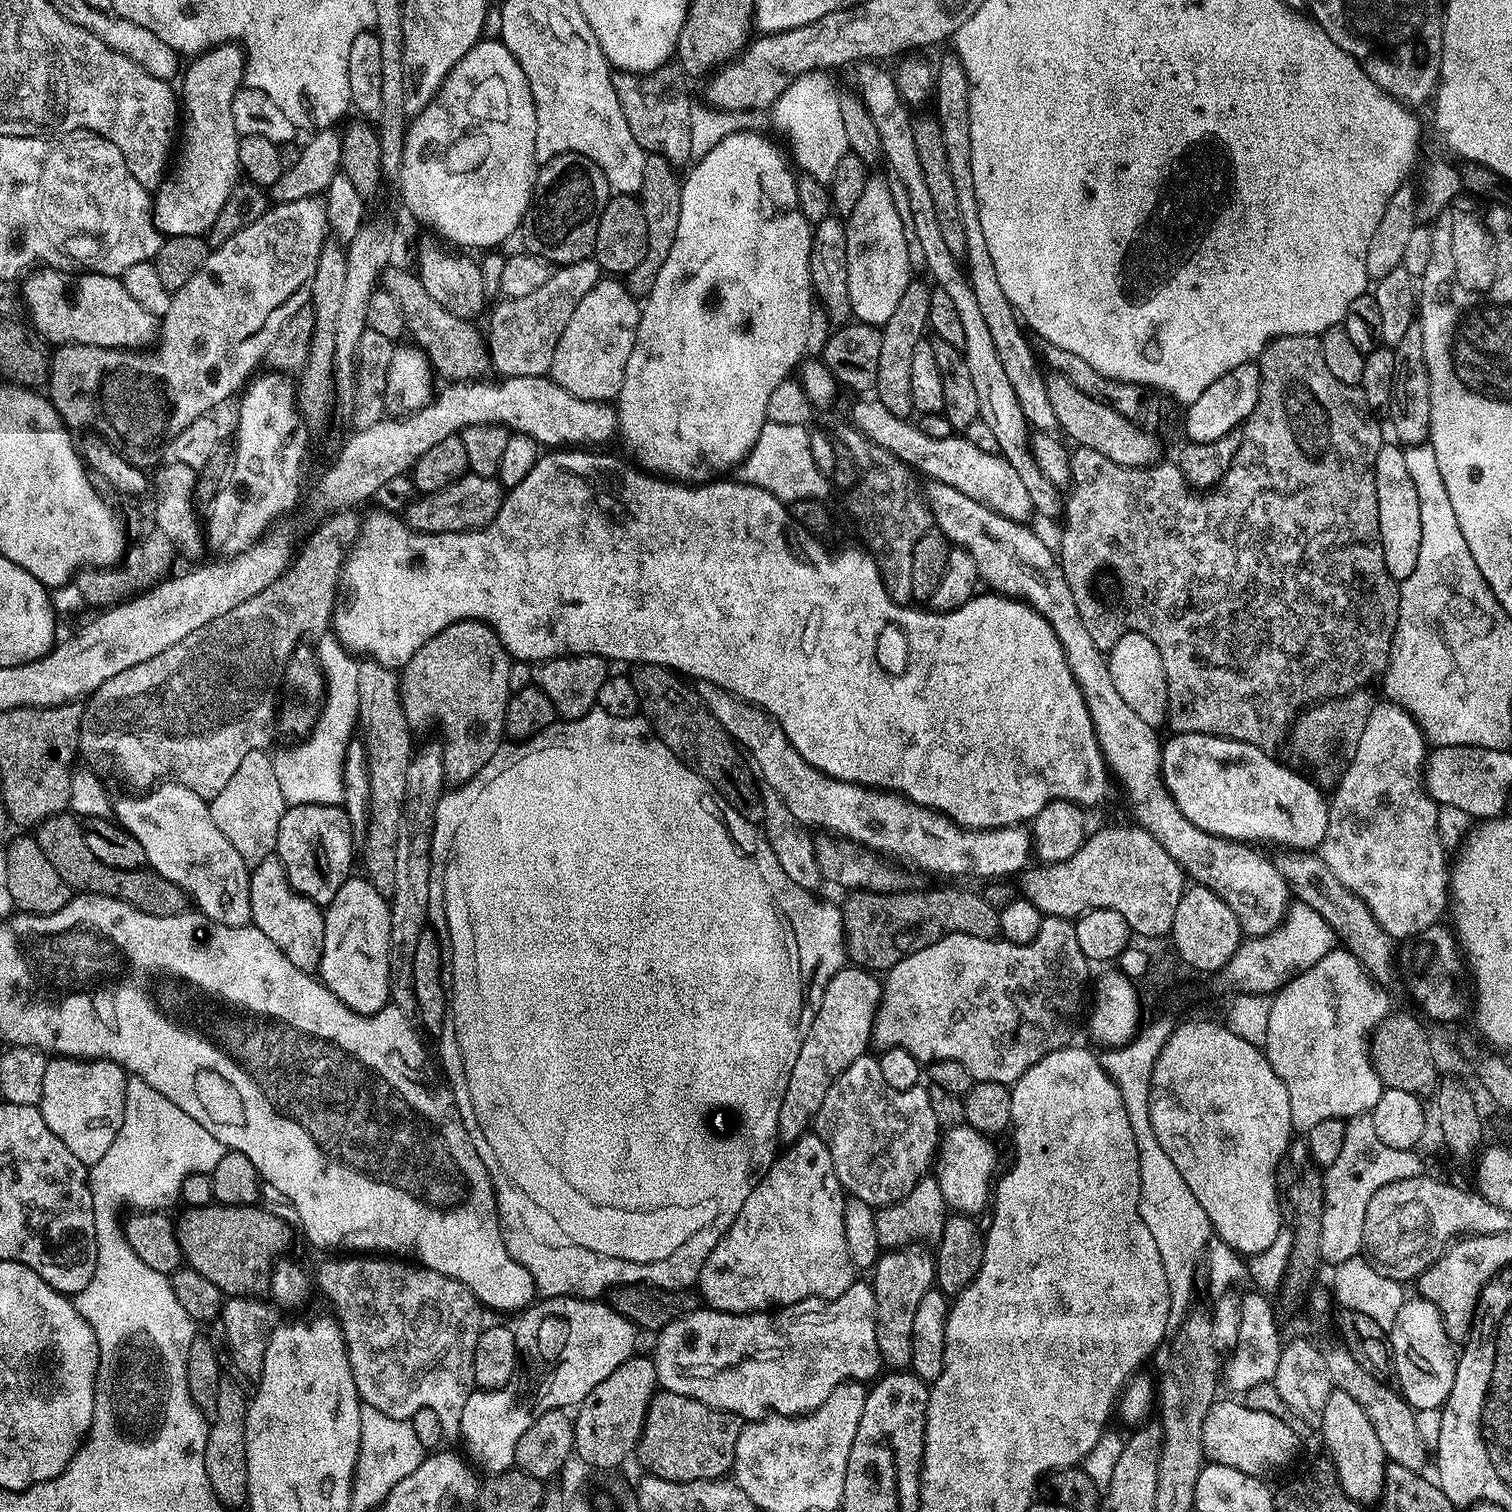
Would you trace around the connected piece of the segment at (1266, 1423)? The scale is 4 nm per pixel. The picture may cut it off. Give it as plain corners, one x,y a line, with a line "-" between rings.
1217,1400
1207,1412
1202,1428
1203,1450
1205,1457
1211,1462
1224,1466
1232,1466
1248,1476
1266,1478
1267,1475
1286,1467
1300,1450
1301,1435
1286,1426
1274,1415
1252,1411
1241,1401

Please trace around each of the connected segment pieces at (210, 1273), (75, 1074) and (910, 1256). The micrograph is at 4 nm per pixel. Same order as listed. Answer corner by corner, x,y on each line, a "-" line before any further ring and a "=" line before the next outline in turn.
213,1202
204,1208
184,1210
180,1221
175,1221
176,1241
183,1263
202,1274
202,1278
214,1282
225,1297
263,1293
274,1258
279,1257
283,1253
280,1251
292,1240
287,1226
274,1213
260,1207
=
71,1056
49,1059
42,1081
39,1110
46,1126
54,1130
58,1142
86,1166
91,1166
110,1150
122,1126
129,1073
109,1060
78,1060
=
913,1242
902,1248
885,1251
876,1261
870,1276
876,1295
876,1333
880,1359
892,1370
904,1370
911,1365
910,1329
914,1326
914,1309
922,1299
922,1294
926,1294
933,1287
936,1278
933,1253
929,1249
927,1252
926,1249
919,1248
920,1246

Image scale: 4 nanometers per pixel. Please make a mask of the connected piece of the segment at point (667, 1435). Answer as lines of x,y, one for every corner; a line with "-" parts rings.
660,1390
648,1407
644,1432
640,1435
635,1455
644,1463
645,1473
675,1484
719,1480
731,1473
734,1446
741,1427
740,1417
731,1412
720,1412
694,1398

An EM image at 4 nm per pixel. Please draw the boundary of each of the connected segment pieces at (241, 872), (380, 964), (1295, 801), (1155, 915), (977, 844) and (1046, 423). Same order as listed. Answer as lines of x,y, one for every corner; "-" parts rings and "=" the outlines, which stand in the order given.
161,782
143,794
116,796
114,816
121,828
146,850
147,867
183,890
208,920
241,928
252,924
250,865
230,846
230,838
214,826
209,801
181,784
=
353,874
348,877
346,882
342,882
342,890
334,894
334,902
330,902
323,909
324,913
324,937
322,938
322,958
318,969
318,979
321,984
328,987
340,1001
350,1009
351,1012
357,1012
359,1016
369,1016
378,1010
389,1007
392,994
392,979
390,978
390,904
378,890
363,875
=
1180,732
1171,737
1172,753
1166,756
1166,788
1172,801
1198,830
1238,840
1242,844
1281,844
1281,849
1293,852
1312,852
1326,838
1329,801
1310,781
1275,760
1271,751
1250,742
1238,742
1225,736
1201,732
=
1129,824
1098,829
1093,836
1091,833
1085,839
1083,846
1073,856
1058,864
1029,867
1022,876
1023,899
1038,906
1038,910
1045,916
1060,916
1063,920
1072,920
1090,910
1118,910
1135,935
1137,932
1140,936
1167,937
1172,931
1174,910
1178,910
1178,902
1186,887
1186,873
1178,866
1178,862
1174,862
1174,858
1170,858
1170,854
1166,854
1166,850
1162,850
1154,834
=
697,683
695,690
710,714
722,722
724,729
750,757
759,779
772,788
778,798
782,798
790,814
794,814
805,828
820,828
816,830
851,840
881,857
893,856
901,860
896,861
901,865
913,864
918,871
933,872
936,876
977,876
980,880
988,880
991,876
1020,874
1029,867
1032,841
1027,827
962,828
935,808
911,804
905,796
895,792
831,780
803,760
798,750
792,748
780,725
762,709
744,703
713,684
=
948,52
944,55
940,60
940,64
937,63
935,67
933,102
936,108
936,123
940,129
940,140
943,142
951,181
954,182
954,191
957,193
958,214
962,222
962,230
966,230
966,250
962,260
966,265
968,285
974,290
974,298
982,309
986,326
990,329
990,338
994,341
994,350
998,350
998,359
1002,361
1006,378
1010,382
1011,389
1014,390
1015,397
1018,398
1018,406
1022,406
1022,414
1035,431
1051,433
1057,427
1057,423
1054,418
1054,410
1050,406
1050,397
1046,395
1045,373
1042,371
1041,363
1038,361
1033,348
1031,350
1024,338
1025,329
1018,319
1016,309
1012,307
1012,303
1006,298
1006,294
1002,294
1002,286
998,282
998,273
994,270
994,258
990,258
990,250
986,247
986,238
982,235
982,222
978,218
978,202
974,194
973,171
970,168
969,80
966,78
965,68
962,66
961,60
954,52

